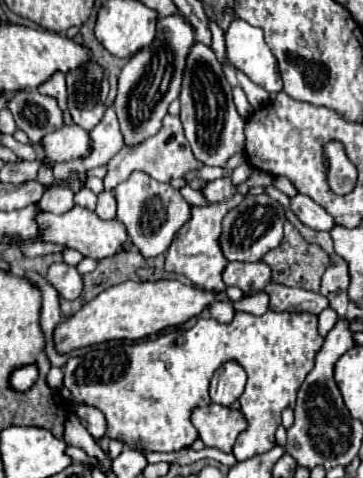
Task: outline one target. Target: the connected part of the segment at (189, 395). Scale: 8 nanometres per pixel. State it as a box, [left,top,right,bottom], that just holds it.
[63,310,323,460]

